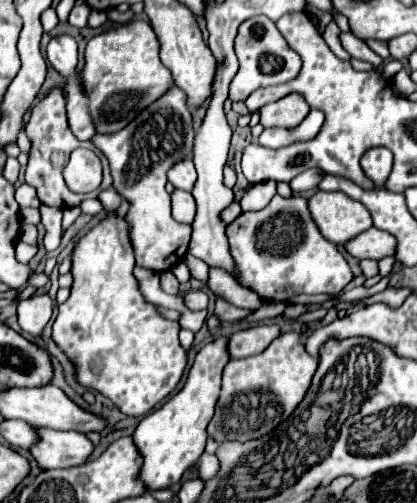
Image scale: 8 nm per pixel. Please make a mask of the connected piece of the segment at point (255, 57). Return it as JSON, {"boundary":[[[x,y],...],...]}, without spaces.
{"boundary":[[[253,16],[239,26],[239,34],[235,38],[235,54],[239,60],[239,70],[229,84],[229,100],[233,102],[245,102],[257,88],[291,80],[301,68],[299,56],[285,44],[285,38],[281,32],[277,32],[275,22],[271,22],[267,16]]]}

